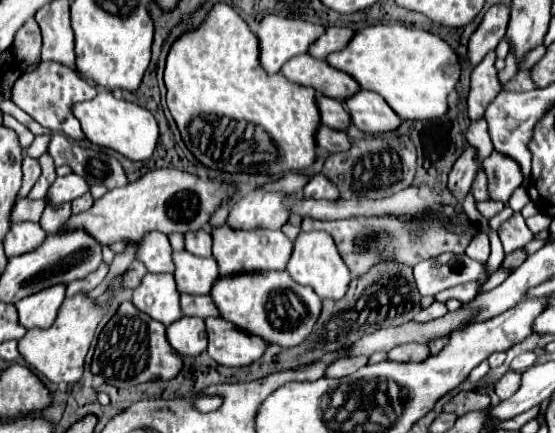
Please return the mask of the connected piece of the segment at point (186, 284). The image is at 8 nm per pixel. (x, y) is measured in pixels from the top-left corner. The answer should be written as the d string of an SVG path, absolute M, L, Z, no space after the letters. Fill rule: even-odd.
M186 250L172 252L174 260L174 276L178 284L178 292L184 294L208 294L214 280L218 278L218 266L214 258L200 258Z

